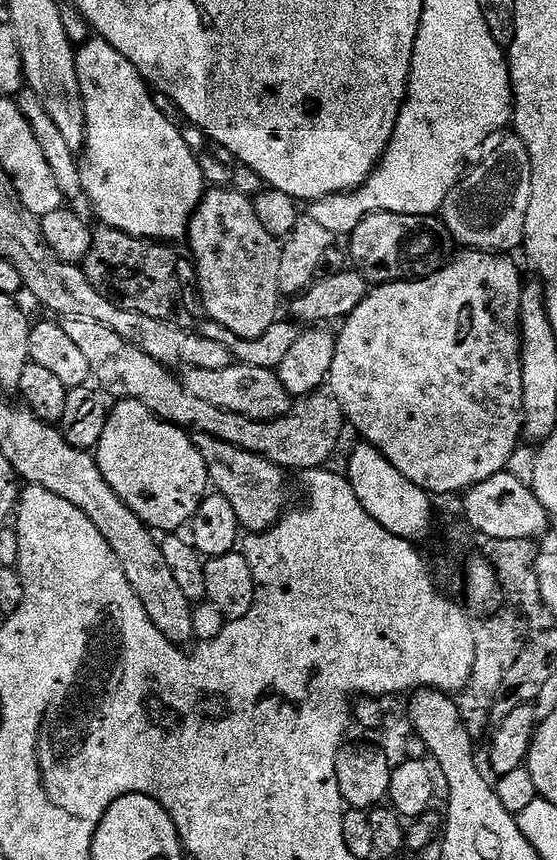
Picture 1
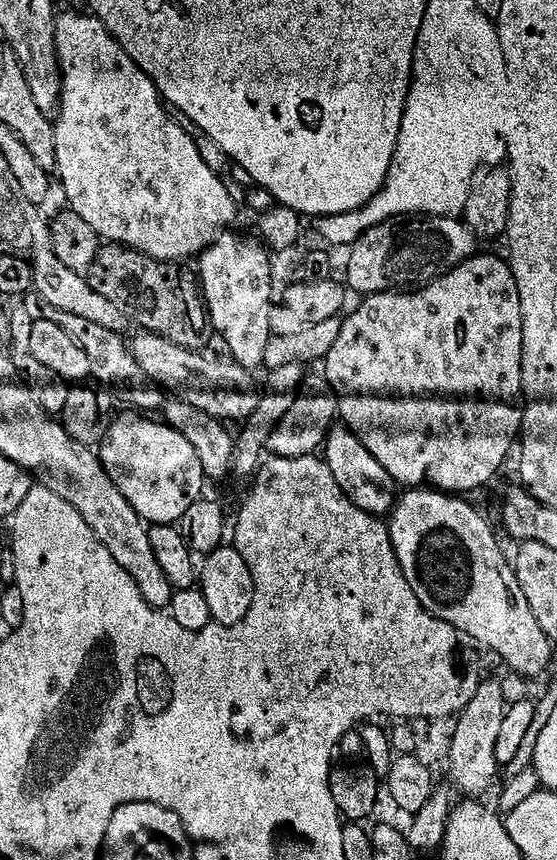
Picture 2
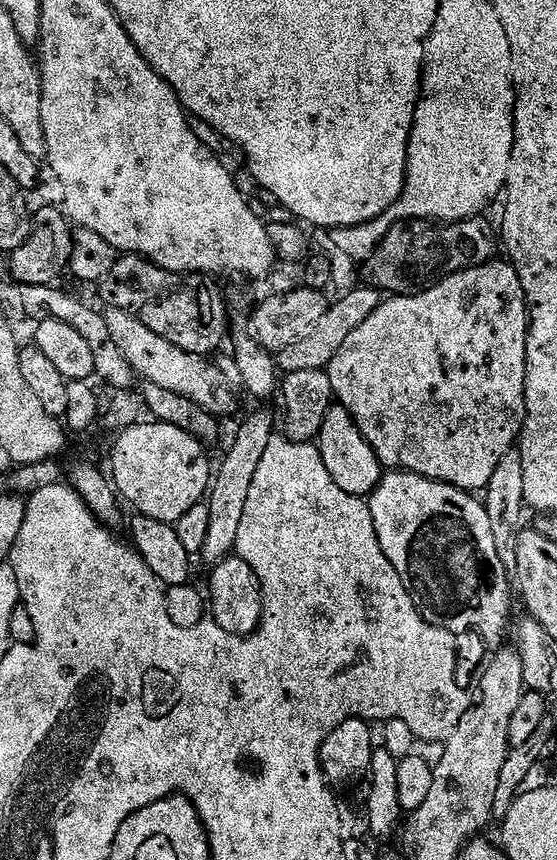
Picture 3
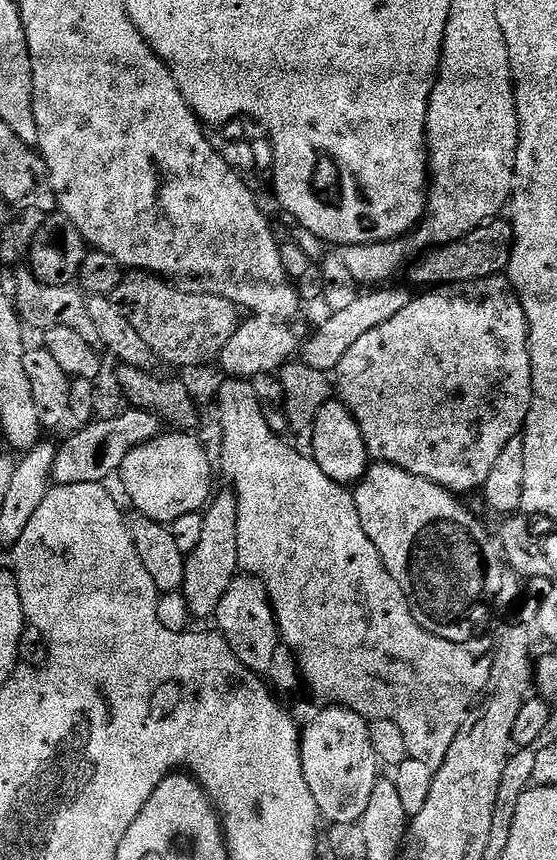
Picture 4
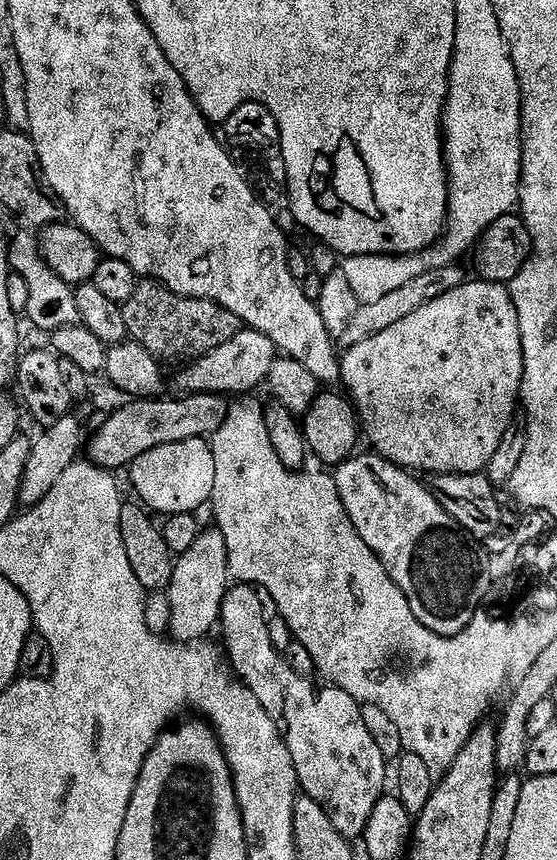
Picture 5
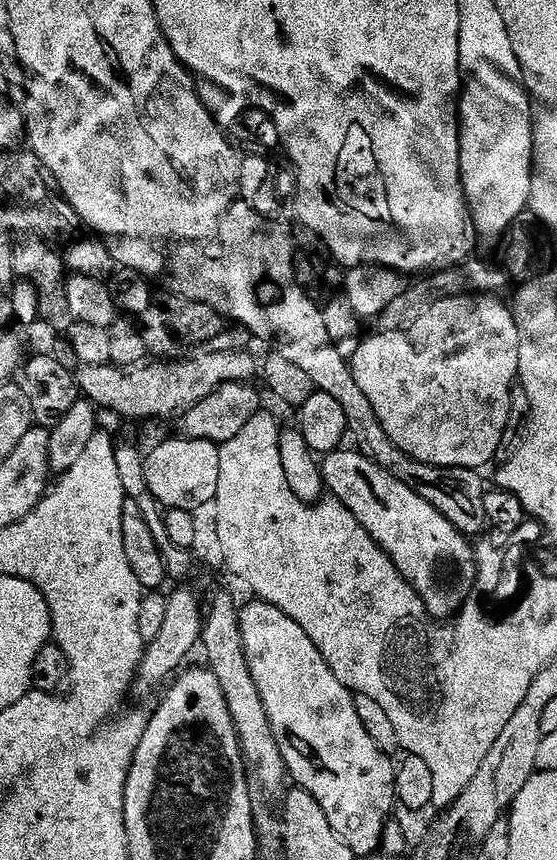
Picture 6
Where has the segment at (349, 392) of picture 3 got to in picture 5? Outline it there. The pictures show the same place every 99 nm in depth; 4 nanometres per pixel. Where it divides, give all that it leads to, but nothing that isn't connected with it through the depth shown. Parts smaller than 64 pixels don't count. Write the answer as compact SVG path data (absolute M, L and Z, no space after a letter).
M473 278L469 284L457 283L450 290L450 294L442 294L442 298L434 298L434 302L426 302L422 310L414 310L414 314L402 318L394 326L382 330L382 334L374 334L374 338L366 338L366 342L358 342L347 349L340 360L340 380L345 384L347 395L350 397L357 417L362 421L362 432L373 444L375 455L397 464L413 474L430 472L440 475L474 475L483 473L488 463L494 457L498 444L511 426L511 422L518 415L520 404L520 387L524 373L524 355L522 354L522 334L518 326L518 310L514 306L512 296L503 284L495 284L481 278Z

